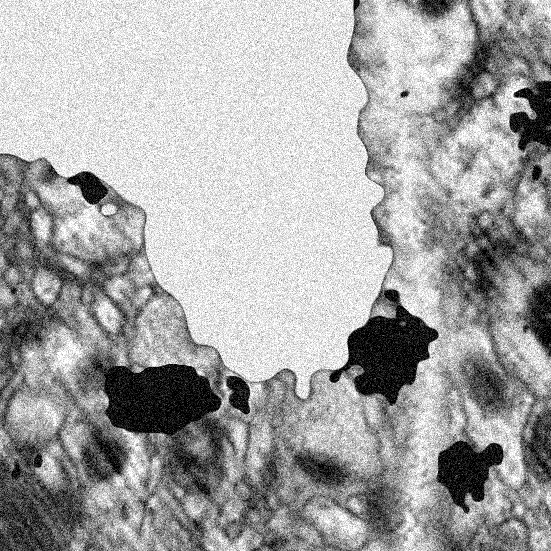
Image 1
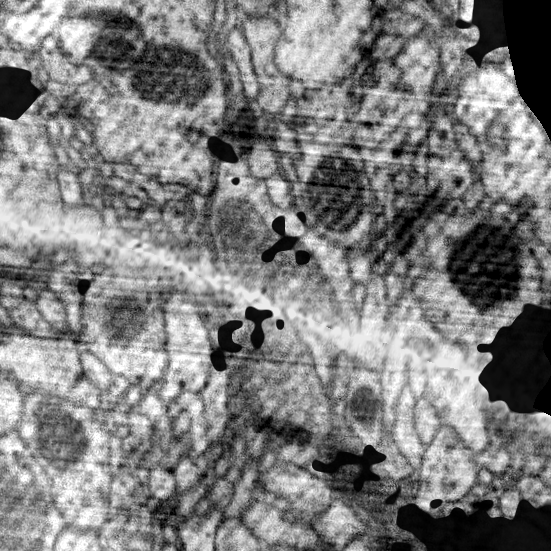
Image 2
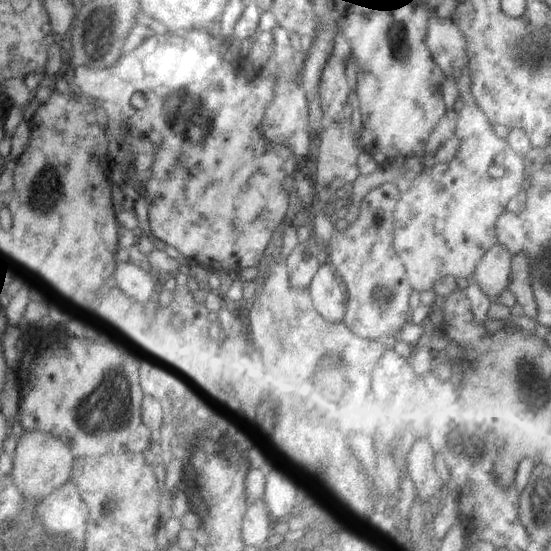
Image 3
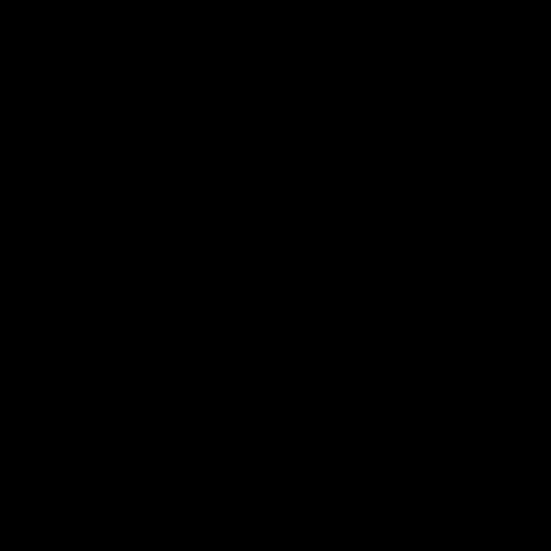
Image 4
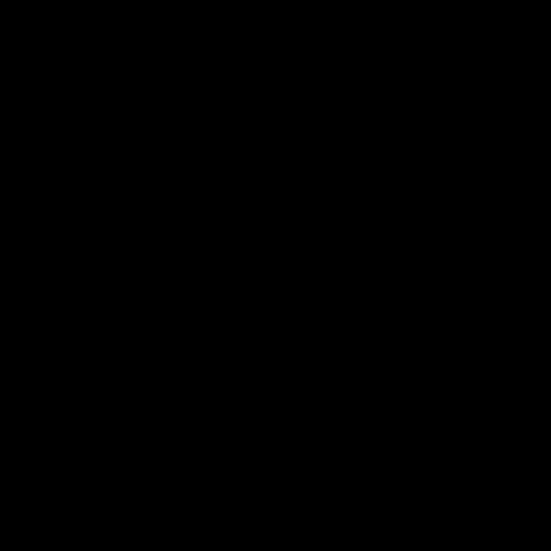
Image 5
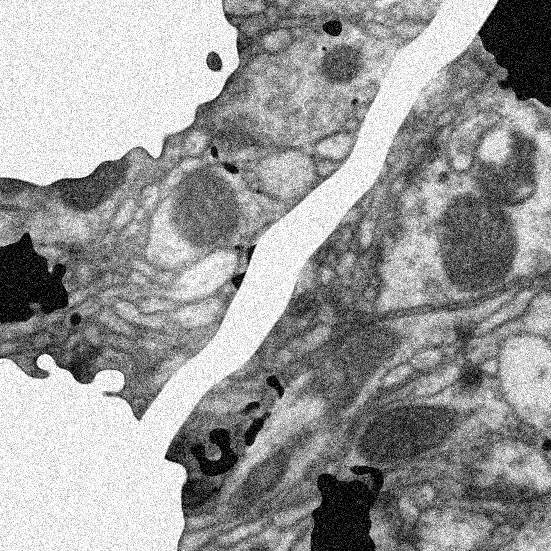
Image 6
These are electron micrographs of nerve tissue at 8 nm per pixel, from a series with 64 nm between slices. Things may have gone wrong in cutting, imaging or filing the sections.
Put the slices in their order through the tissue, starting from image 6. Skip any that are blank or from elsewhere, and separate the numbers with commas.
6, 2, 1, 3

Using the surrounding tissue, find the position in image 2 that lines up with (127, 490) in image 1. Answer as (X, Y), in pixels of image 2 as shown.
(90, 478)

